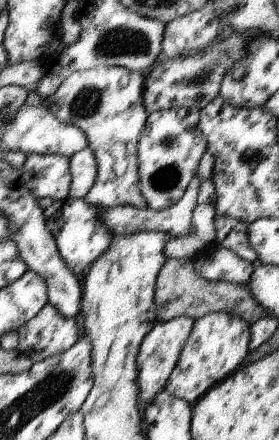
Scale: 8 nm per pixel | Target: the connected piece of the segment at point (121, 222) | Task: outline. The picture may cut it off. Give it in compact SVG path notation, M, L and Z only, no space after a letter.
M196 174L194 179L190 181L182 199L172 207L160 211L150 207L140 209L132 206L103 208L102 213L100 213L100 221L112 231L113 236L130 235L130 233L140 233L140 231L162 231L162 233L170 233L173 238L186 237L192 229L192 214L196 204L198 204L197 195L200 182L199 175Z

